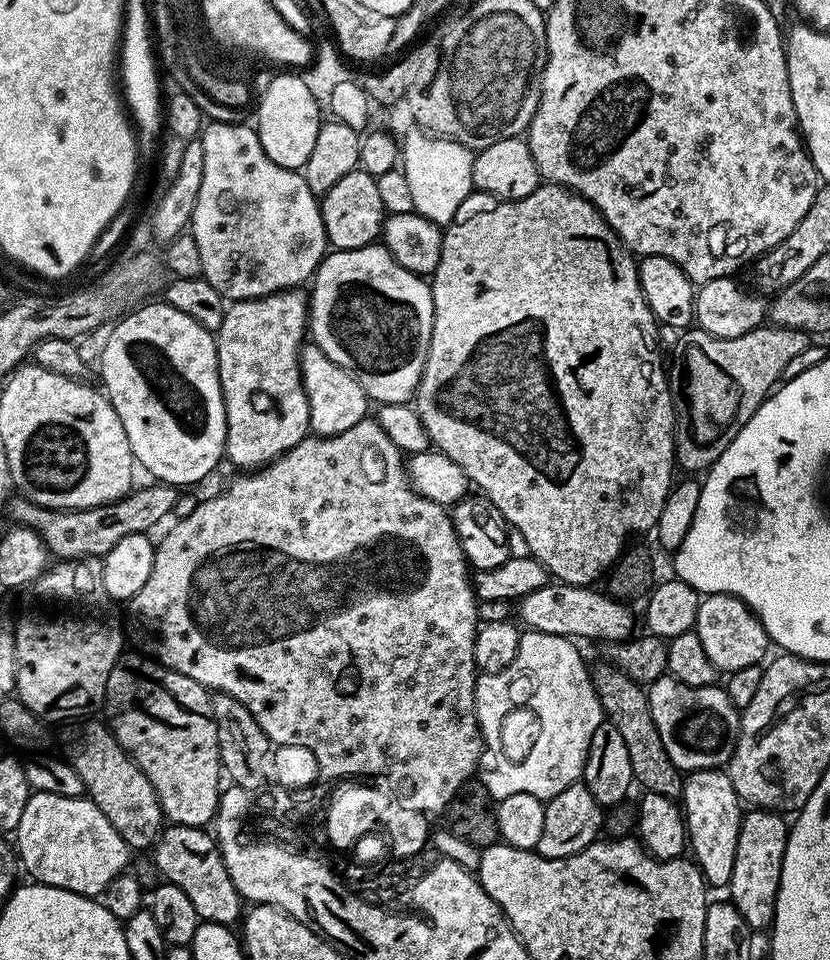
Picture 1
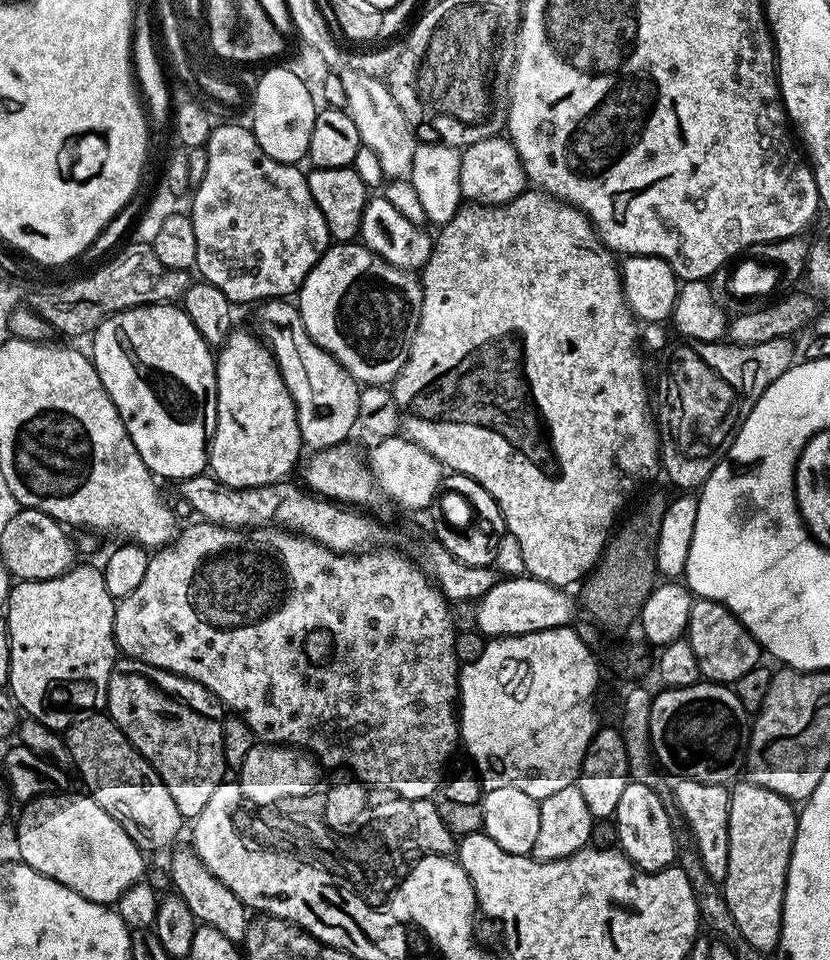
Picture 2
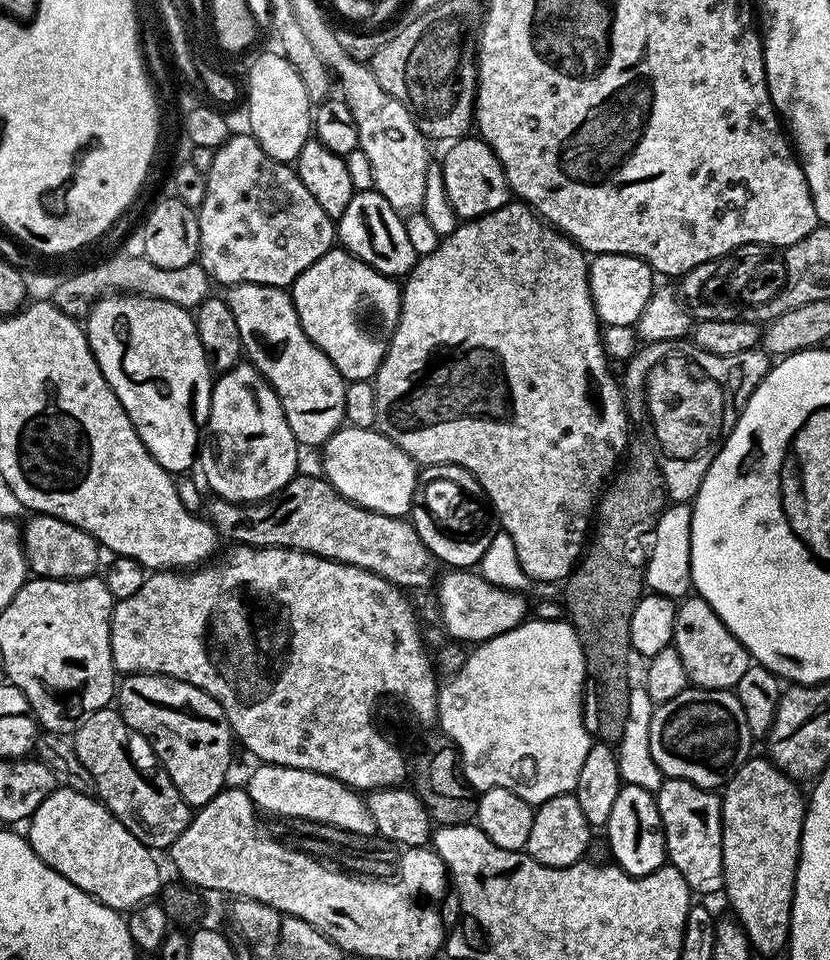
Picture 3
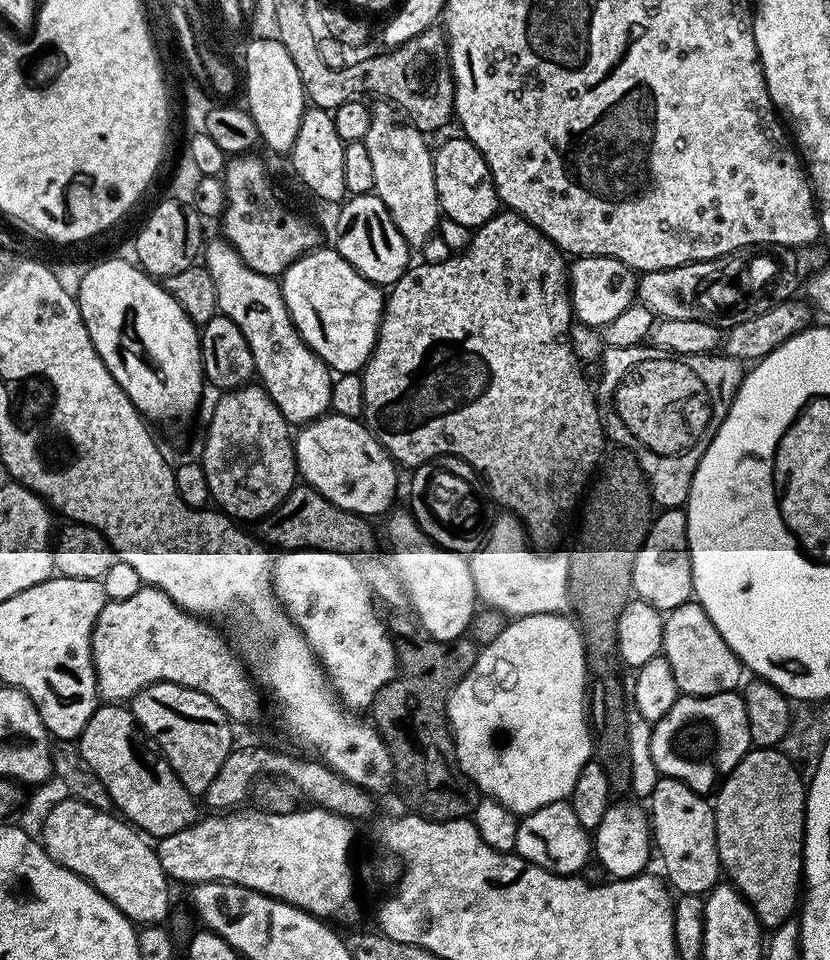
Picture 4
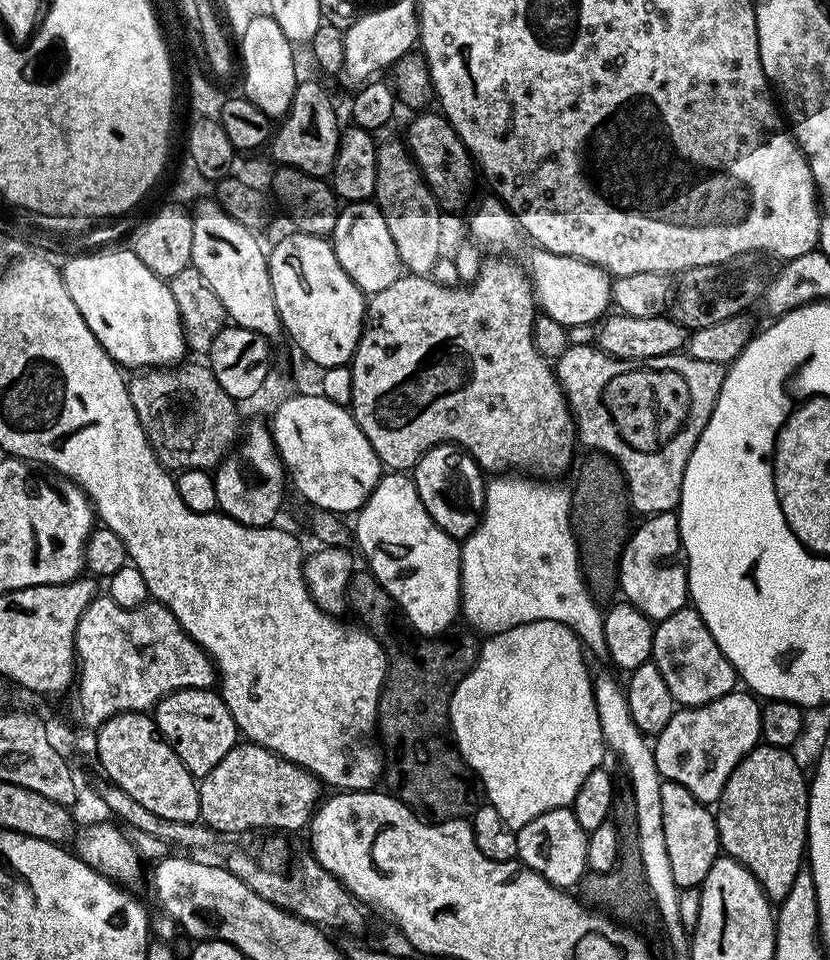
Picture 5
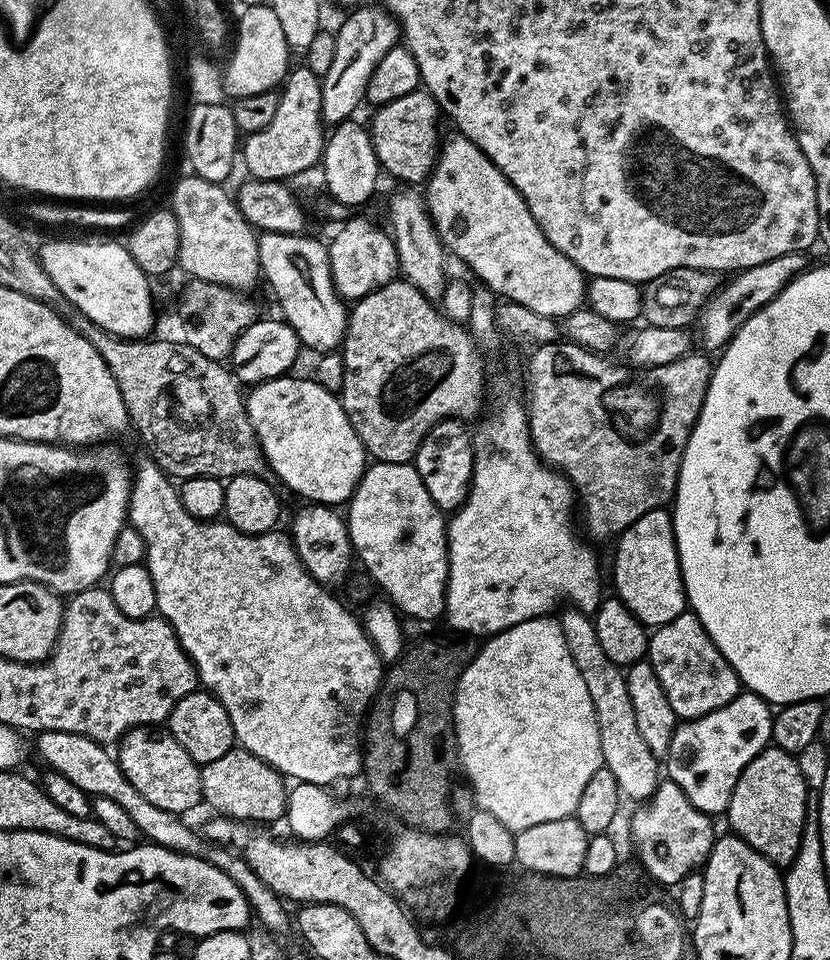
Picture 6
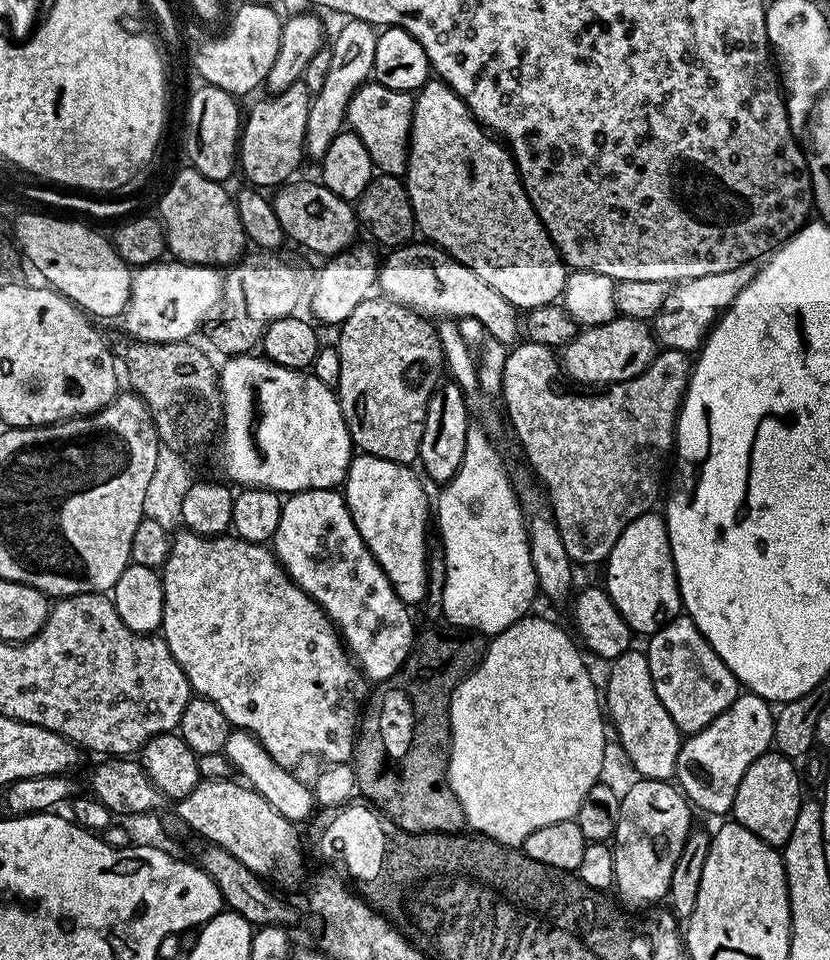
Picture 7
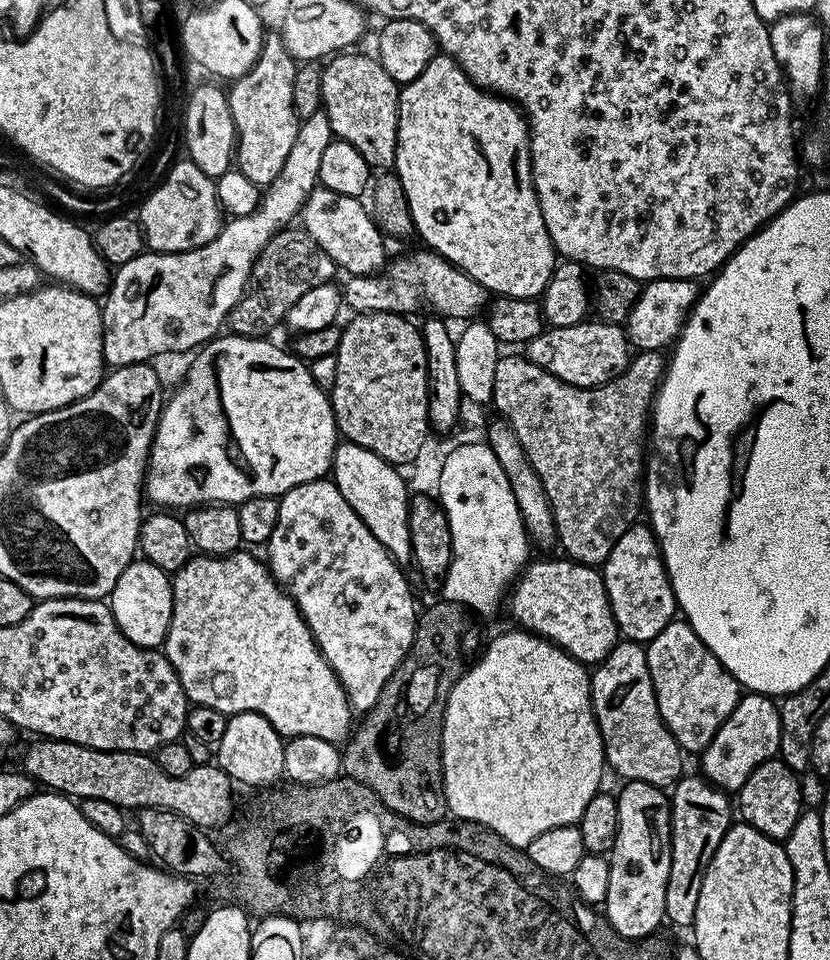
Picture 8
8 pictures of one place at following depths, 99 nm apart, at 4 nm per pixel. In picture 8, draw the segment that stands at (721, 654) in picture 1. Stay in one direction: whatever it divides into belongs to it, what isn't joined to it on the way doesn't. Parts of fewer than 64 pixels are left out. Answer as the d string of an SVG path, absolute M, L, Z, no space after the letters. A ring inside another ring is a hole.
M673 619L671 624L667 624L653 640L646 644L646 662L650 666L650 682L654 682L654 694L658 702L658 710L662 714L662 722L674 734L678 746L685 753L699 754L718 734L722 722L730 718L734 706L742 695L742 685L733 678L722 666L722 662L707 648L698 638L698 634L683 619Z

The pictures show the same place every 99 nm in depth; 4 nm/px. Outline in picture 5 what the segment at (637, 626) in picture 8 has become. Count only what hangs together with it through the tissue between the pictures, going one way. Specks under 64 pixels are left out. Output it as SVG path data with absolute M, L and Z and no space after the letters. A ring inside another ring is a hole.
M658 512L654 516L641 519L641 524L635 525L634 531L629 535L626 546L624 547L624 553L620 555L620 583L618 585L619 591L624 591L623 599L627 603L632 604L642 614L646 614L649 620L653 622L659 622L670 618L670 614L674 614L680 608L685 607L689 603L690 597L688 594L688 569L686 567L685 557L682 555L682 545L680 543L680 517L676 512Z

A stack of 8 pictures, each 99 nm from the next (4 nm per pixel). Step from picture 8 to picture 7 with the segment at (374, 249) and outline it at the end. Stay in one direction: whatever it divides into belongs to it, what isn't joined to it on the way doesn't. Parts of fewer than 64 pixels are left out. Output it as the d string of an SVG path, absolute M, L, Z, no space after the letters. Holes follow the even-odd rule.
M323 182L296 183L285 183L275 193L277 196L271 197L272 209L274 214L278 214L278 222L285 237L312 252L317 252L318 255L324 256L323 258L331 258L345 248L353 247L357 239L356 232L358 233L355 207L338 194L334 194L334 190L330 190Z

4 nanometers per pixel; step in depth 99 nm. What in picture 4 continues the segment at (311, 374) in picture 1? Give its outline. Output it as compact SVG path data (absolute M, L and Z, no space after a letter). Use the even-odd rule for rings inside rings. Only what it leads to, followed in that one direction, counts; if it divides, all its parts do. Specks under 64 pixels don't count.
M223 238L209 239L202 248L202 264L208 269L210 278L216 283L216 307L225 316L229 316L246 334L246 342L250 342L250 354L254 354L256 376L268 397L278 406L278 410L292 426L303 426L319 416L325 415L330 409L330 390L332 389L333 373L324 360L298 334L290 314L286 310L284 295L279 283L266 274L258 274L258 270L250 270L236 249Z

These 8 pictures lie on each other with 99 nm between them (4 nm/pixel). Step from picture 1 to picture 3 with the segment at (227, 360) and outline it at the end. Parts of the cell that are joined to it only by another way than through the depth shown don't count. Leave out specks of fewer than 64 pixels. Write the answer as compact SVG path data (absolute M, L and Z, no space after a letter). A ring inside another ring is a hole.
M252 363L235 364L229 372L219 373L215 377L206 431L198 449L198 468L204 471L203 483L206 488L208 483L213 497L248 505L275 496L297 475L296 451L298 445L278 402L278 394L264 381L264 375Z

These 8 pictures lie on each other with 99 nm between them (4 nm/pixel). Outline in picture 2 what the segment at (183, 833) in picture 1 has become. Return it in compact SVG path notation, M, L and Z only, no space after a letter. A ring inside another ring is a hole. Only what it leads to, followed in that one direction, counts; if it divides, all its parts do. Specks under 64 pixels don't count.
M187 847L171 849L172 861L168 864L168 872L172 875L173 886L176 887L173 888L175 895L184 899L186 906L190 906L190 910L201 925L226 934L226 938L230 938L233 942L244 941L248 933L249 909L237 898L234 890L230 890L230 886L226 886L218 877L210 874L195 847Z

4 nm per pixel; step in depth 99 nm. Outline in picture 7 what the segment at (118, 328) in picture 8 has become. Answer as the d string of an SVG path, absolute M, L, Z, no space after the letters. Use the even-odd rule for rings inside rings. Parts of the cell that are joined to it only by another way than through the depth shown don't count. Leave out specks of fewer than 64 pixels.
M347 19L344 26L339 30L334 42L331 41L332 50L329 73L326 74L325 85L322 90L315 93L309 101L307 114L307 132L305 138L305 153L314 160L321 160L329 149L334 138L343 131L346 124L348 106L350 98L356 93L361 84L365 83L370 77L374 62L374 49L377 45L377 31L373 25L364 23L361 20ZM177 260L156 261L135 269L131 280L131 294L122 313L122 321L130 338L141 342L168 343L191 339L199 327L205 325L216 307L224 288L223 271L215 265L188 264Z

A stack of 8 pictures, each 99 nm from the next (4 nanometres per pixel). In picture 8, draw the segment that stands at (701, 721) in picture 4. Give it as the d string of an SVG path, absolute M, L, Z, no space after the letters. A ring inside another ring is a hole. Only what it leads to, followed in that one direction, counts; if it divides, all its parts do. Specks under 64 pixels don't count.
M759 694L741 695L734 706L730 718L722 722L718 734L699 753L699 771L704 779L723 788L729 794L739 793L740 787L750 778L750 774L764 760L773 759L780 750L780 709L771 696Z

